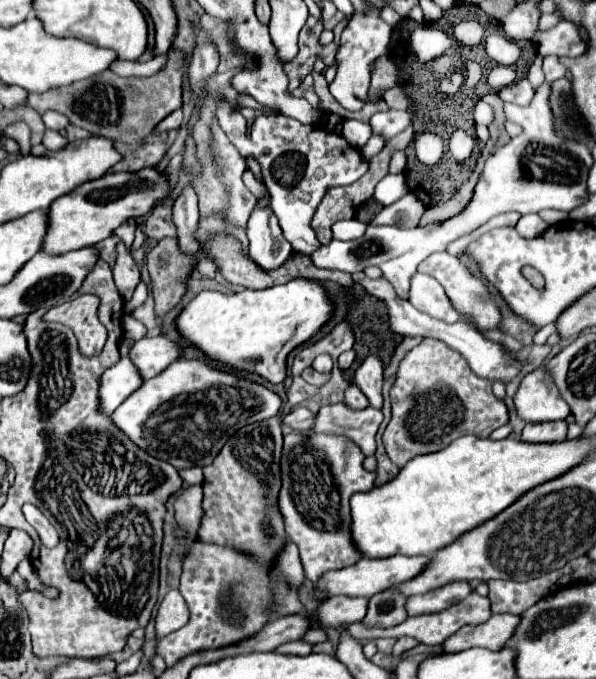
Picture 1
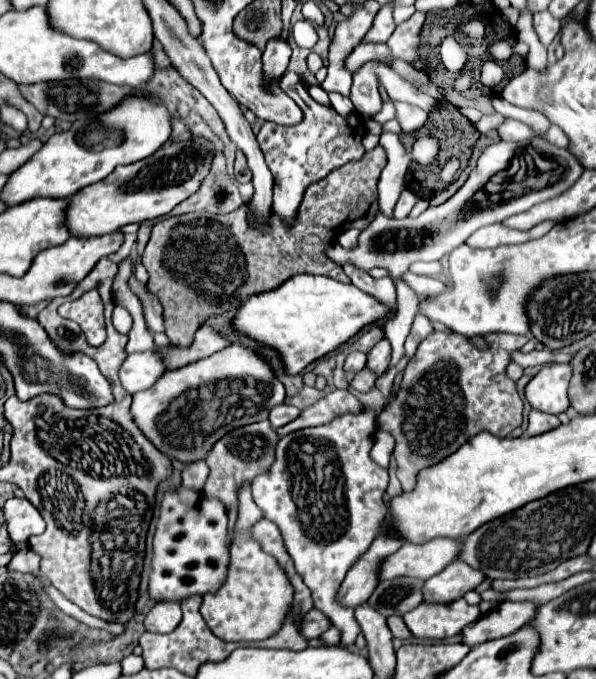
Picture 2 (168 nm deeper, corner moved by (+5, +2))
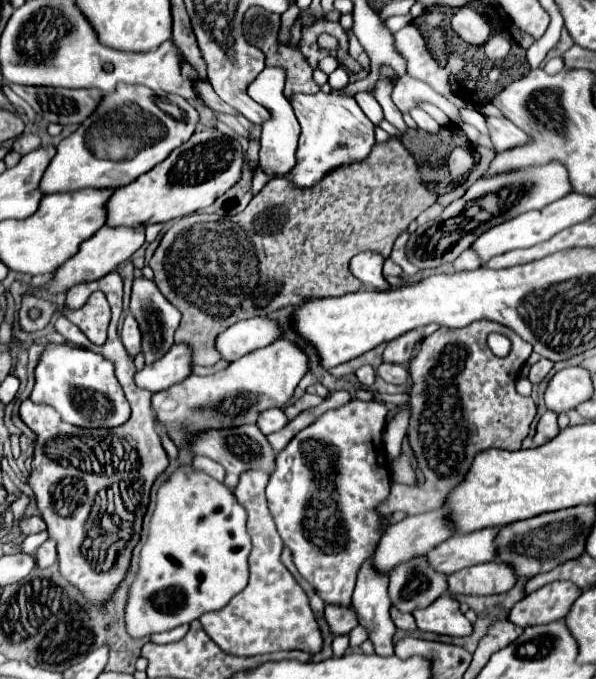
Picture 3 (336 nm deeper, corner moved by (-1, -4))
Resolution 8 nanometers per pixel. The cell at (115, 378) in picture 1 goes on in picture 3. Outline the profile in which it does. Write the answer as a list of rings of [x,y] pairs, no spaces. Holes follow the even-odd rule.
[[[174,343],[160,361],[154,361],[152,365],[144,365],[144,369],[136,371],[134,383],[140,389],[148,389],[156,393],[184,381],[190,373],[192,373],[190,349],[186,345]]]

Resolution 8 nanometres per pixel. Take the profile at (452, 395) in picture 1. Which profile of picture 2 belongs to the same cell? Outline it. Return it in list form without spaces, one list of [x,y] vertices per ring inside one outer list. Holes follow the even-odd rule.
[[[432,331],[418,345],[416,355],[408,361],[398,397],[378,415],[378,429],[390,431],[396,439],[394,457],[398,461],[398,479],[404,491],[414,489],[416,475],[422,467],[432,467],[434,463],[440,463],[480,431],[488,431],[496,437],[508,437],[516,427],[522,425],[524,401],[516,391],[516,383],[506,377],[506,367],[512,361],[510,353],[522,347],[528,341],[528,337],[512,333],[490,333],[484,335],[484,341],[486,347],[478,349],[468,337],[460,333]]]

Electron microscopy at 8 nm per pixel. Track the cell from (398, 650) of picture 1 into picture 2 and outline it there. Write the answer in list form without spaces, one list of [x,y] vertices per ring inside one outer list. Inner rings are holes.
[[[394,615],[394,617],[388,619],[388,627],[390,627],[392,635],[398,637],[398,639],[410,639],[410,637],[412,637],[412,633],[410,633],[410,629],[406,627],[404,619],[398,617],[398,615]]]

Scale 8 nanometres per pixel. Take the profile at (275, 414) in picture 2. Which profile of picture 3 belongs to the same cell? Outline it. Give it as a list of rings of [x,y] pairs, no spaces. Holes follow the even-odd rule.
[[[268,409],[264,413],[260,413],[260,421],[256,423],[264,435],[268,433],[276,433],[280,429],[284,429],[288,425],[288,417],[284,413],[284,409]]]

